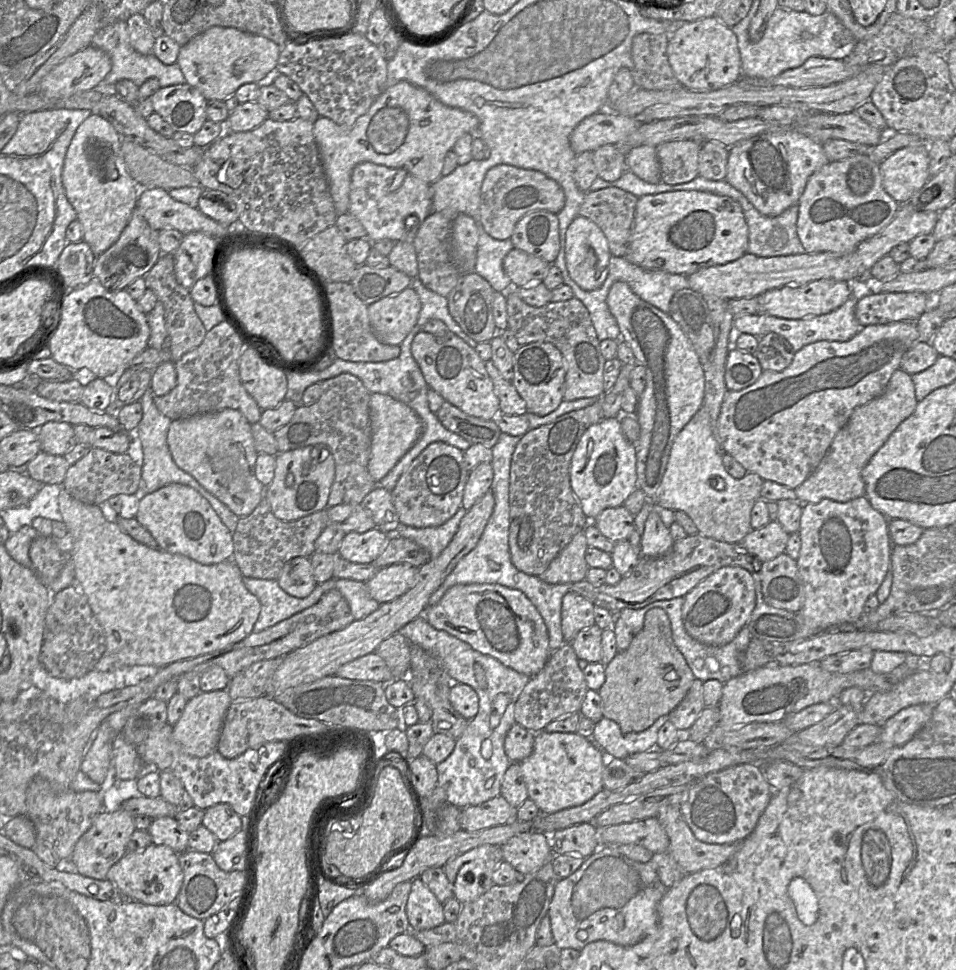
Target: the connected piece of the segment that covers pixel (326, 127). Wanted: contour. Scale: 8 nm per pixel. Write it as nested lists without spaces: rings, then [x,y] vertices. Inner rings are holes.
[[[400,81],[386,88],[353,126],[338,125],[327,117],[313,123],[330,194],[338,215],[348,213],[351,175],[356,165],[371,162],[389,168],[404,169],[432,184],[442,176],[444,159],[460,137],[476,133],[478,117],[469,111],[449,107],[425,89]]]

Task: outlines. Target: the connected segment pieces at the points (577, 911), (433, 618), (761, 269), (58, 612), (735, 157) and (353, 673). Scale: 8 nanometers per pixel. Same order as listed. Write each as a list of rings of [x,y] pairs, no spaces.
[[[599,847],[586,857],[582,865],[568,877],[558,880],[549,905],[554,944],[559,949],[572,948],[579,952],[590,942],[606,940],[620,946],[632,946],[658,927],[658,905],[667,891],[651,862],[641,863],[621,854],[615,847]]]
[[[457,584],[449,588],[437,604],[428,606],[420,617],[435,629],[447,632],[474,650],[529,677],[540,672],[552,653],[543,618],[518,589],[499,584]]]
[[[909,203],[900,206],[897,214],[890,224],[876,235],[861,242],[852,252],[840,255],[835,253],[799,254],[779,257],[759,257],[746,253],[739,259],[718,266],[711,266],[701,269],[687,276],[689,289],[700,293],[703,297],[716,296],[724,300],[734,300],[741,298],[754,298],[768,290],[778,289],[788,285],[802,285],[820,279],[830,279],[835,281],[852,282],[861,276],[867,276],[873,265],[881,258],[887,256],[889,252],[902,243],[910,243],[915,237],[931,234],[939,218],[938,212],[921,212],[915,210]]]
[[[76,585],[52,593],[45,617],[44,640],[40,651],[40,664],[47,672],[60,679],[82,677],[100,660],[105,647],[104,630],[85,594]]]
[[[763,133],[730,148],[725,180],[742,192],[761,214],[773,217],[797,205],[810,176],[828,163],[823,144],[803,134]]]
[[[370,653],[342,665],[335,676],[361,681],[374,681],[386,685],[394,678],[385,661],[376,653]]]

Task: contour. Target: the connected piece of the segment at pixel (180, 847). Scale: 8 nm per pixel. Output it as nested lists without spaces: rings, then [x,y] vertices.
[[[164,816],[153,819],[148,832],[155,845],[166,845],[176,853],[189,850],[189,833],[181,828],[175,817]]]

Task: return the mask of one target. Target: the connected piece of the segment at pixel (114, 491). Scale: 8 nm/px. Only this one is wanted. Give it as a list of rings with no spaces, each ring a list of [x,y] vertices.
[[[91,447],[85,456],[69,466],[62,487],[81,502],[99,505],[116,495],[134,494],[140,481],[141,467],[128,453],[118,454]]]

